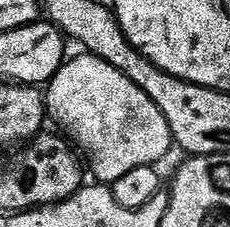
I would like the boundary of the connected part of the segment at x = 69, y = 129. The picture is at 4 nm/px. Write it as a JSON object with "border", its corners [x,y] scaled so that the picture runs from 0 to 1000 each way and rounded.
{"border":[[[343,233],[330,260],[296,256],[257,300],[257,317],[222,344],[222,361],[200,370],[196,432],[217,537],[239,537],[261,559],[252,573],[322,634],[339,678],[370,705],[391,767],[400,753],[430,784],[417,793],[435,811],[504,806],[574,744],[674,736],[752,665],[743,573],[700,480],[683,480],[657,432],[596,374],[578,374],[578,357],[561,357],[543,322],[491,304],[491,286],[426,260],[417,242]]]}

